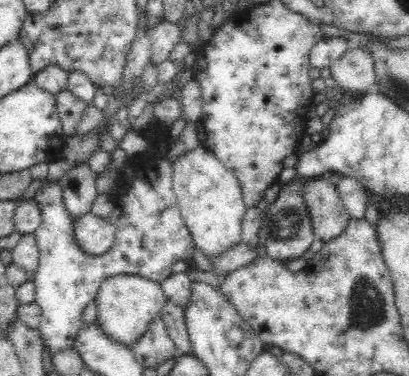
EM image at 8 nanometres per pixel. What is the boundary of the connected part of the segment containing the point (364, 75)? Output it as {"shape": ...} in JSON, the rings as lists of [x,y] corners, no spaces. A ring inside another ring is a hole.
{"shape":[[[367,48],[347,49],[330,65],[330,73],[336,84],[345,91],[367,93],[375,89],[375,57]]]}

